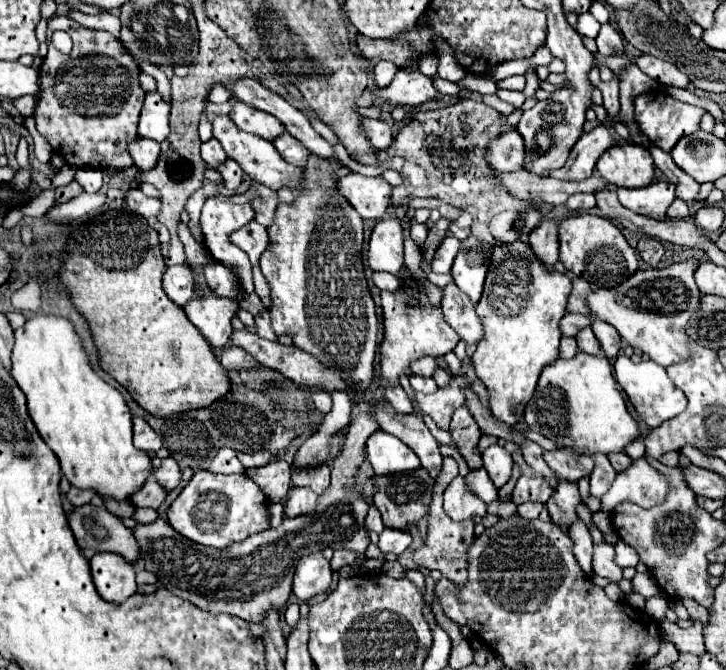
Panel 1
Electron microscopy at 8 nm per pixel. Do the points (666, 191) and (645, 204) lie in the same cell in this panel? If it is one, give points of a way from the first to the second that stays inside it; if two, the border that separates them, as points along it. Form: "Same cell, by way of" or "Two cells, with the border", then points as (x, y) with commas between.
Same cell, by way of (656, 196)

